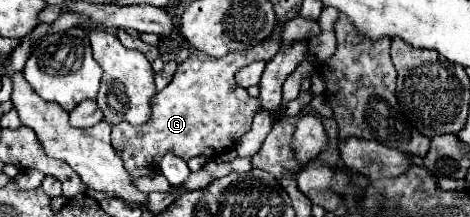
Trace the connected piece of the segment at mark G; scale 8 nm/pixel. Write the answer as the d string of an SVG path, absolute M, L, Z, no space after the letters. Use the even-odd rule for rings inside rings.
M274 31L264 43L260 43L260 47L250 47L244 53L234 51L232 55L226 55L224 59L212 59L200 51L190 53L188 59L184 59L178 65L178 71L176 71L172 83L164 91L160 91L152 97L152 117L148 123L137 127L134 125L112 127L112 147L124 159L126 171L132 173L132 177L154 175L158 171L158 163L166 151L174 151L178 157L188 161L198 155L206 155L206 157L214 159L214 157L230 151L232 147L236 147L236 143L250 129L255 114L262 107L259 98L251 97L246 89L236 84L235 75L244 65L248 65L252 61L270 61L278 53L278 49L280 49L280 33Z

